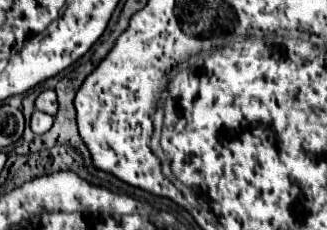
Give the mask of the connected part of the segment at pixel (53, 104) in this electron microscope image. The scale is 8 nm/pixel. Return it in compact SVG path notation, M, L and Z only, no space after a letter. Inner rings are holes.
M43 90L43 92L37 96L35 108L41 110L41 112L45 112L45 114L55 116L55 114L57 114L57 108L59 108L59 104L57 104L57 94L55 94L53 90Z

